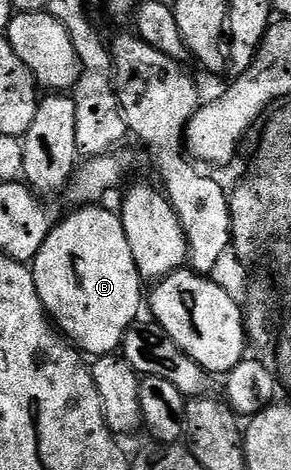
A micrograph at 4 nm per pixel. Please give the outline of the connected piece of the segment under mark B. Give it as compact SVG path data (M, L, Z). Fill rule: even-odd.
M82 205L77 208L78 212L75 215L70 215L66 220L59 222L50 231L50 236L44 241L44 245L36 253L32 264L34 272L34 280L36 281L36 293L40 297L42 307L45 309L47 315L50 316L55 328L69 342L73 343L78 348L79 352L85 353L90 357L97 357L100 355L113 355L121 348L122 338L129 327L133 327L136 320L139 318L138 310L143 310L144 307L144 280L139 275L136 269L136 261L132 261L132 249L128 246L128 237L124 233L124 225L122 224L121 214L109 211L109 206L106 205Z

